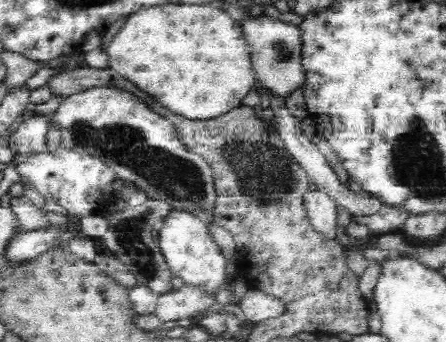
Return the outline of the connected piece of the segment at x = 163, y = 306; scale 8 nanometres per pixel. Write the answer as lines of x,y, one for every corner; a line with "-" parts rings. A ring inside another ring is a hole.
183,285
178,291
170,291
161,295
157,301
157,309
153,312
160,323
196,319
200,312
214,303
214,299
202,296
200,289

